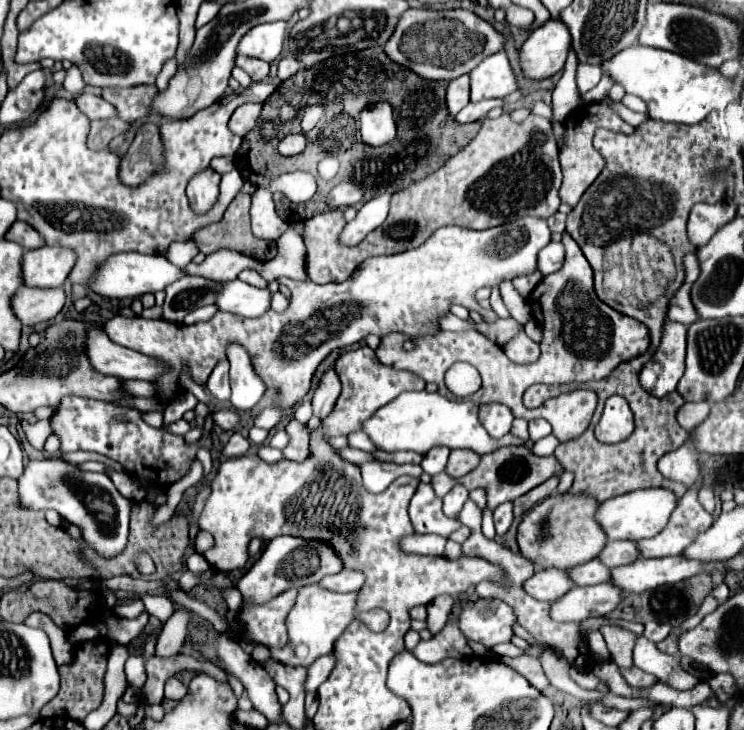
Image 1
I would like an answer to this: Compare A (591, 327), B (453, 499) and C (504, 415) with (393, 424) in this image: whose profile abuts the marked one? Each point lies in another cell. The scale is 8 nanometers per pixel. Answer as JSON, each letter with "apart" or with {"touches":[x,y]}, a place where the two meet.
{"A":{"touches":[446,396]},"B":"apart","C":{"touches":[486,429]}}

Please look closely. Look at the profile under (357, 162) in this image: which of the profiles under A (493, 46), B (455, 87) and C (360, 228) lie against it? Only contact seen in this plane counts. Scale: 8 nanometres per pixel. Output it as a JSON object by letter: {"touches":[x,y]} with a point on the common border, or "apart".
{"A":{"touches":[411,69]},"B":{"touches":[446,101]},"C":{"touches":[378,195]}}

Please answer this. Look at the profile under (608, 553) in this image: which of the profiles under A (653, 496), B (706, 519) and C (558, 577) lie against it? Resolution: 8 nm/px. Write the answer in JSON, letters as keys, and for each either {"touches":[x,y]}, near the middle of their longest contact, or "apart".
{"A":{"touches":[623,539]},"B":{"touches":[638,549]},"C":"apart"}

